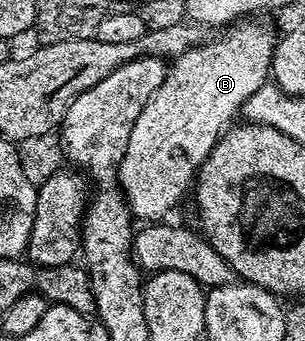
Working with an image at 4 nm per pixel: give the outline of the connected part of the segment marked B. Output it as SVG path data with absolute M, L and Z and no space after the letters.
M232 25L224 38L204 40L174 59L163 83L137 116L117 183L136 219L144 218L147 224L166 219L163 217L182 200L183 193L192 189L200 163L215 147L230 118L268 81L276 35L263 34L259 26L239 25Z

